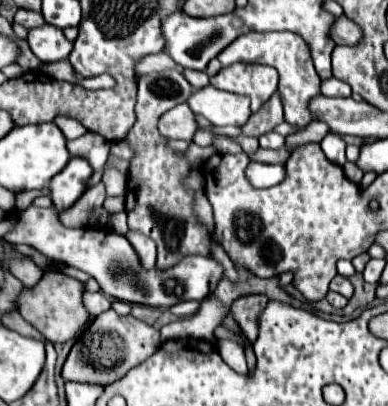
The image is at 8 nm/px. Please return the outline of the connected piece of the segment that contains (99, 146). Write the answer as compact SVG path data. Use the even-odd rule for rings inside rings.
M85 133L83 137L69 141L67 149L71 155L85 157L95 171L99 171L109 157L109 143L103 137L99 137L97 133Z

